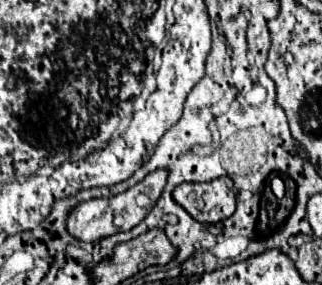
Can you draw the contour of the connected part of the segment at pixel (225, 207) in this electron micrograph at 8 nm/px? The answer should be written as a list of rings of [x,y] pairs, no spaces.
[[[225,175],[209,183],[183,183],[173,189],[173,199],[199,223],[219,223],[235,211],[235,187]]]

